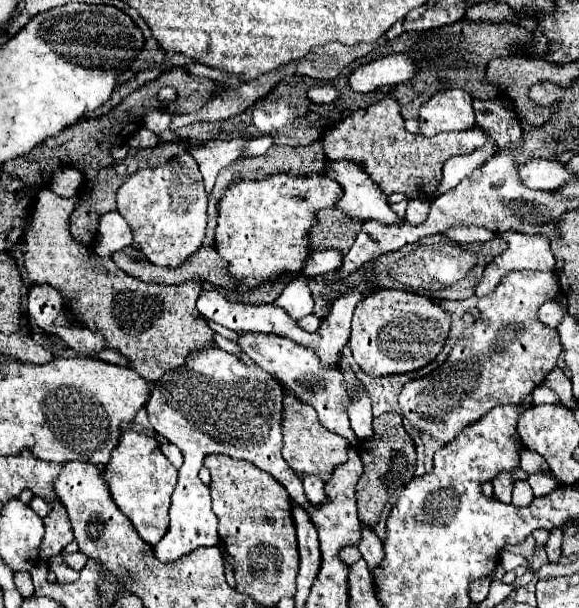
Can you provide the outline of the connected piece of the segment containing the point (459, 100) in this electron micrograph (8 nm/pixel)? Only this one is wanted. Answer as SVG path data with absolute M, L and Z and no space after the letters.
M463 89L439 91L419 109L419 115L419 133L425 137L433 137L441 131L465 131L475 127L473 97Z

